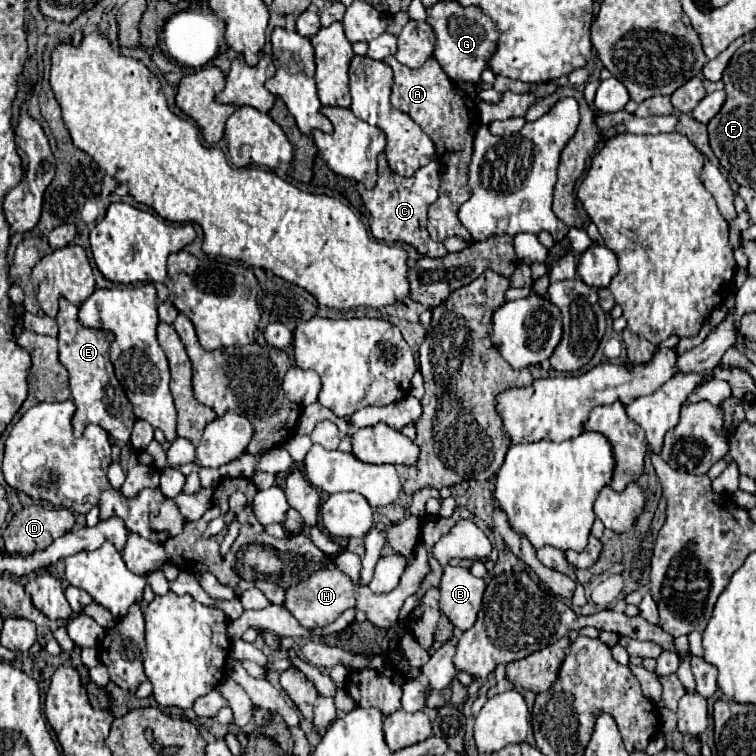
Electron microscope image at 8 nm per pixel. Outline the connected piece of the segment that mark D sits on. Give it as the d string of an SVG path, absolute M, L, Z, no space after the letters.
M30 505L24 507L14 515L14 519L8 523L2 539L4 539L4 549L6 553L14 555L32 555L32 551L42 551L46 549L54 539L60 535L68 533L74 527L74 515L68 509L46 509L40 505Z

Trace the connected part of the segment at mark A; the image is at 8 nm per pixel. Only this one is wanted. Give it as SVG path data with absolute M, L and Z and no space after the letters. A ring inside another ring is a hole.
M386 57L384 61L394 71L394 87L392 87L392 99L390 99L392 105L398 111L410 115L424 129L424 133L434 141L436 155L444 165L440 197L428 209L428 217L430 217L428 233L438 241L444 241L450 235L460 235L472 241L468 235L468 229L458 221L456 213L470 195L466 185L466 169L472 157L474 133L480 127L478 105L470 95L458 89L456 83L448 79L448 75L444 75L440 63L436 63L434 57L428 59L426 65L422 65L420 69L408 69L402 63L398 63L394 57Z

